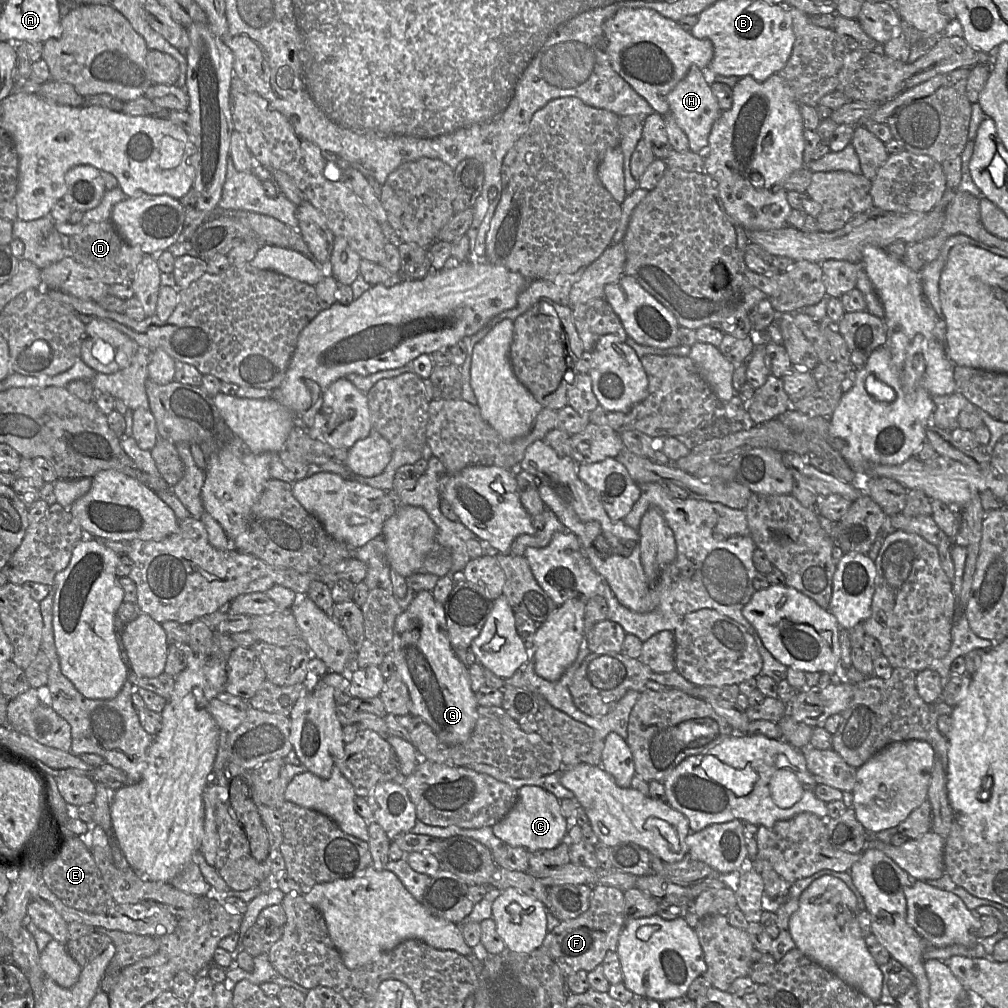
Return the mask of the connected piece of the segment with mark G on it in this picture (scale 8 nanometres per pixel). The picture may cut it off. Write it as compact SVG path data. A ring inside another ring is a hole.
M419 591L406 611L395 620L392 654L395 671L408 688L410 714L420 717L435 732L441 742L458 745L466 742L478 719L478 702L471 688L466 667L453 652L443 604L429 591Z

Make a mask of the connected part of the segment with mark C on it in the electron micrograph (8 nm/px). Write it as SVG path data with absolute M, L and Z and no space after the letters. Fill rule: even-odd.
M523 786L509 813L492 827L494 835L505 844L523 847L529 852L557 847L568 833L567 819L562 815L560 800L552 793L537 786Z

